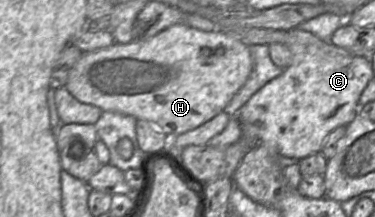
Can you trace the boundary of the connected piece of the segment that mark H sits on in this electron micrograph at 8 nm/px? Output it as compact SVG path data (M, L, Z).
M187 24L173 25L143 41L113 45L83 52L71 69L67 90L80 102L103 111L130 115L146 120L164 134L176 137L191 131L223 112L249 78L253 62L249 46L223 30L202 31Z

